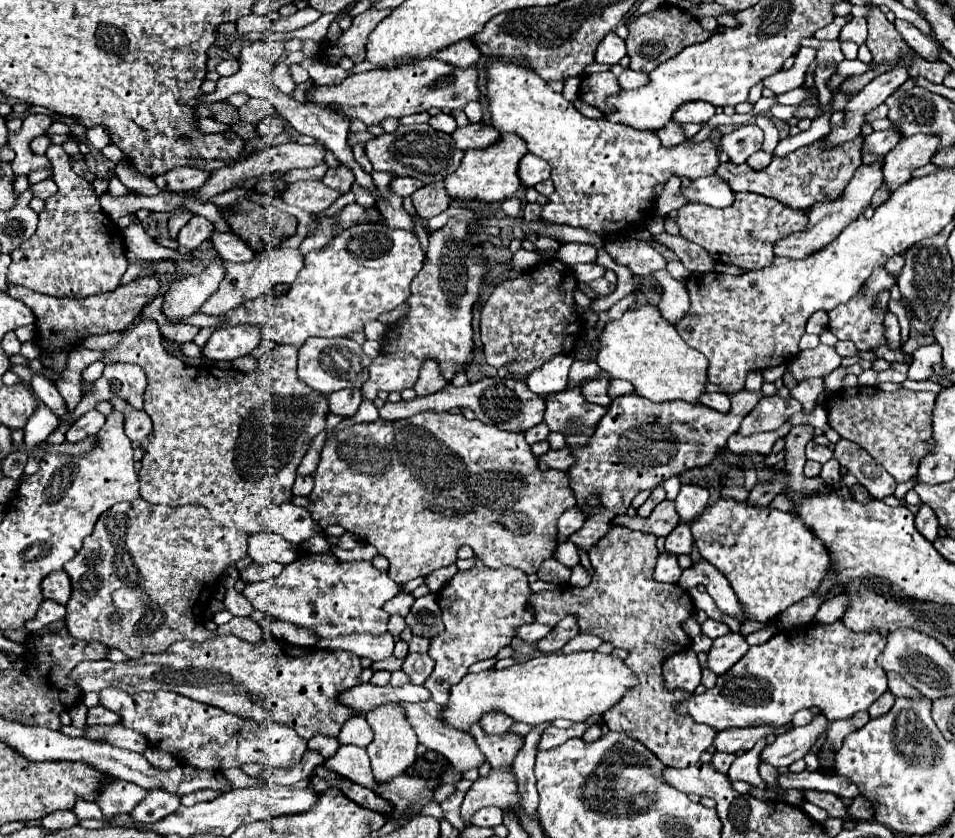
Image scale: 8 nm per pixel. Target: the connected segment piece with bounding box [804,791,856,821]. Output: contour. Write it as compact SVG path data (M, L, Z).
M804 791L804 797L806 801L818 805L820 809L824 809L828 813L828 817L834 817L834 819L844 819L844 821L856 821L848 815L846 811L846 805L840 797L832 795L832 793L820 793L820 791Z

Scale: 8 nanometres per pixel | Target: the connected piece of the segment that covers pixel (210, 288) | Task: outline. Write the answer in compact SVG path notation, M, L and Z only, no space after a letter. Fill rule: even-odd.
M214 257L200 275L174 277L164 291L162 311L172 323L180 323L180 317L198 313L200 305L218 289L218 283L224 279L224 259Z

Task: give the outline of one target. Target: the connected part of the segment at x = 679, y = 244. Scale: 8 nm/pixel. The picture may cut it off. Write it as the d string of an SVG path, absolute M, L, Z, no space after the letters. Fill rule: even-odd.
M668 233L656 235L654 239L662 241L668 249L672 249L690 273L712 273L714 271L716 261L710 257L710 253L704 247L700 247L680 235L668 235Z

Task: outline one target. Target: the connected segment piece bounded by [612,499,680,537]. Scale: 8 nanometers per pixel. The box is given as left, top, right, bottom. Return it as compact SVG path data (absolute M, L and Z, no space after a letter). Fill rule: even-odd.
M662 501L650 517L640 517L640 515L617 515L612 520L614 525L626 525L628 529L636 529L636 531L648 531L656 537L668 537L668 533L672 533L672 529L680 523L680 517L674 509L674 501Z

